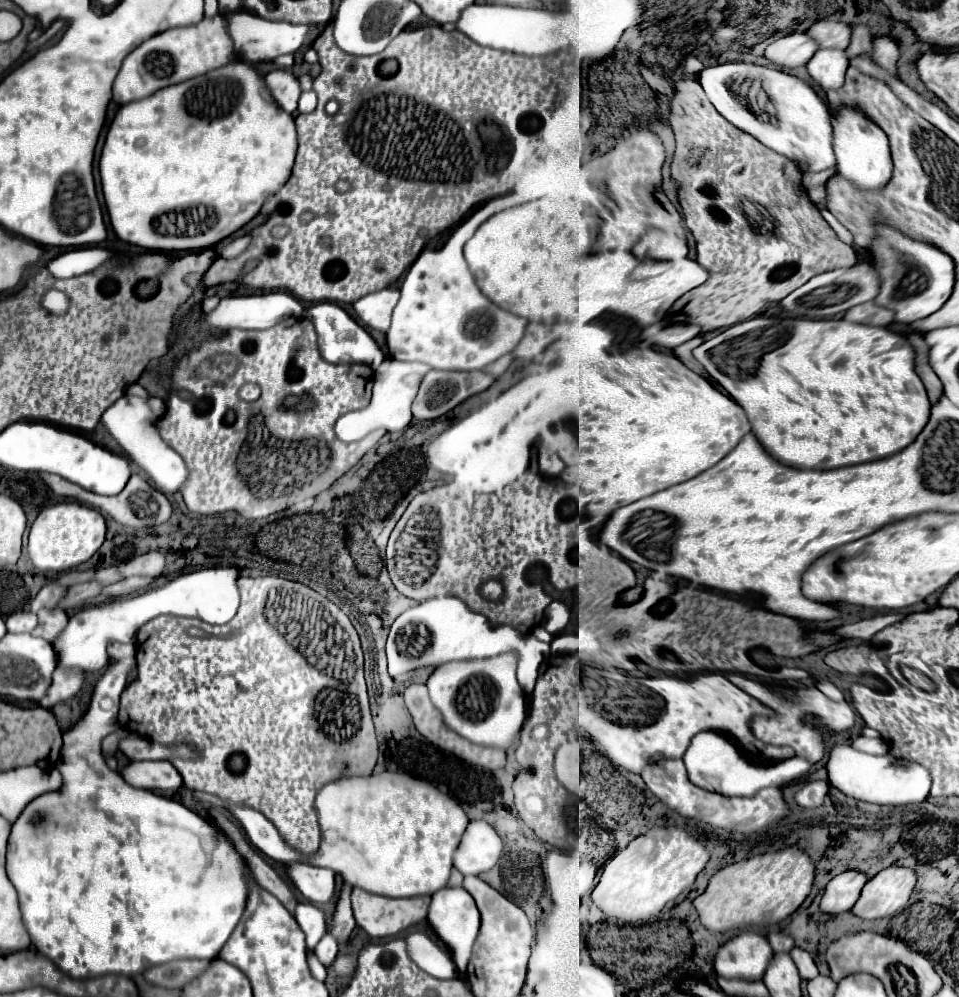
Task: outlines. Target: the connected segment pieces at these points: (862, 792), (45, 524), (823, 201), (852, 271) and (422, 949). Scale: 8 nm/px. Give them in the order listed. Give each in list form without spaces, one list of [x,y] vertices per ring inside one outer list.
[[[835,746],[831,750],[827,772],[829,772],[831,786],[841,790],[845,796],[863,802],[873,802],[873,804],[889,804],[889,806],[919,804],[929,796],[929,788],[931,788],[931,776],[921,764],[893,758],[891,754],[871,756],[851,746]]]
[[[61,502],[43,508],[29,532],[29,558],[41,572],[65,572],[87,562],[105,540],[105,518],[79,502]]]
[[[821,184],[821,186],[817,186],[817,188],[811,188],[811,190],[809,190],[809,198],[811,198],[811,202],[813,202],[819,210],[827,208],[827,188],[825,188],[825,184]]]
[[[859,262],[851,268],[837,268],[833,272],[825,272],[825,274],[811,278],[805,286],[797,288],[787,298],[783,298],[781,306],[799,318],[833,318],[841,312],[847,312],[849,308],[857,304],[875,300],[875,296],[879,294],[879,288],[881,288],[881,280],[873,264]]]
[[[413,932],[405,936],[407,950],[411,954],[411,960],[425,970],[427,974],[435,978],[457,978],[457,968],[447,952],[443,952],[435,942],[431,942],[425,934]]]

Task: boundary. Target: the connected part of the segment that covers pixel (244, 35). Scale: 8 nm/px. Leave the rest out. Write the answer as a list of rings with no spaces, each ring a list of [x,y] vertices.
[[[231,12],[225,14],[227,18],[227,34],[233,40],[235,54],[241,54],[247,62],[265,62],[273,60],[281,54],[293,54],[301,48],[309,28],[303,24],[289,24],[289,22],[271,22],[261,16],[255,16],[251,12]]]

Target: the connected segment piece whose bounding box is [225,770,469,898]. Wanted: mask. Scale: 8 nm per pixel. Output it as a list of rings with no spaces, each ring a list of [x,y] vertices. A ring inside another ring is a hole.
[[[379,772],[371,776],[351,776],[327,782],[315,796],[315,810],[321,826],[321,848],[315,856],[305,860],[301,854],[291,850],[279,836],[275,826],[259,812],[243,808],[237,804],[225,804],[229,812],[243,826],[251,844],[259,848],[265,856],[277,862],[307,862],[323,868],[331,868],[341,874],[343,882],[351,888],[361,888],[373,894],[383,894],[389,898],[411,898],[411,896],[431,896],[439,888],[447,886],[449,872],[453,866],[453,852],[469,824],[467,814],[457,804],[455,798],[439,792],[431,782],[411,778],[403,772]]]

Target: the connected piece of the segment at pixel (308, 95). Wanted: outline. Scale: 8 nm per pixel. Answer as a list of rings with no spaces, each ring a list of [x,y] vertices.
[[[303,92],[299,100],[299,112],[313,112],[317,106],[317,96],[313,92]]]

